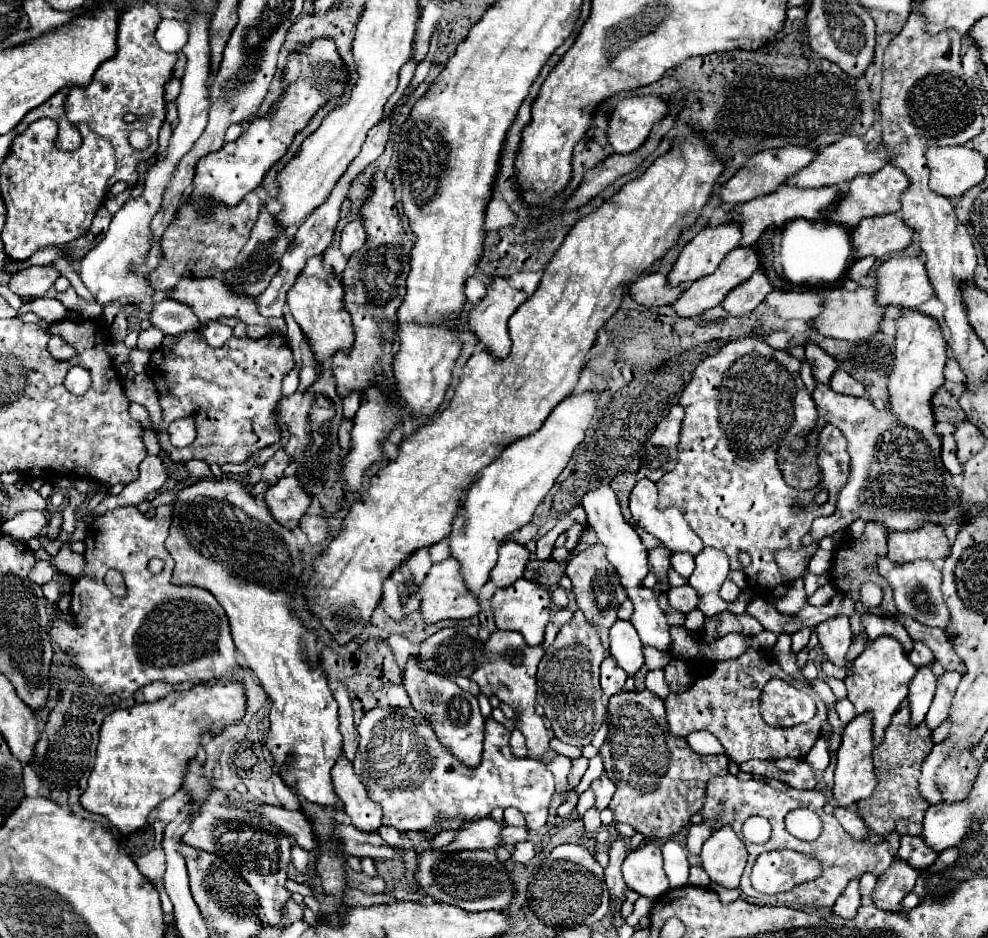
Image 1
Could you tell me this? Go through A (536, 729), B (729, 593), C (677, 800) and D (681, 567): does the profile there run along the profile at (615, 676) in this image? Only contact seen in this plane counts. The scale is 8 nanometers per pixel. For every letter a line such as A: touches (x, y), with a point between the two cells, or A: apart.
A: apart
B: apart
C: touches (613, 695)
D: apart

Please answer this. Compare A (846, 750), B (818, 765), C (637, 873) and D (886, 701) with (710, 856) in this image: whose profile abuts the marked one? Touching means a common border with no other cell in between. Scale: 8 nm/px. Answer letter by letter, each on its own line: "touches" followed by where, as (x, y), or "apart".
A: apart
B: apart
C: apart
D: apart

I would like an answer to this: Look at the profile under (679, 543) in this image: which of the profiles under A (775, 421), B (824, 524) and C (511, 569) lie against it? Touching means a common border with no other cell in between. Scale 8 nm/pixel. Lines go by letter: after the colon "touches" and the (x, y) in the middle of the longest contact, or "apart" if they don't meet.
A: touches (681, 514)
B: apart
C: apart

